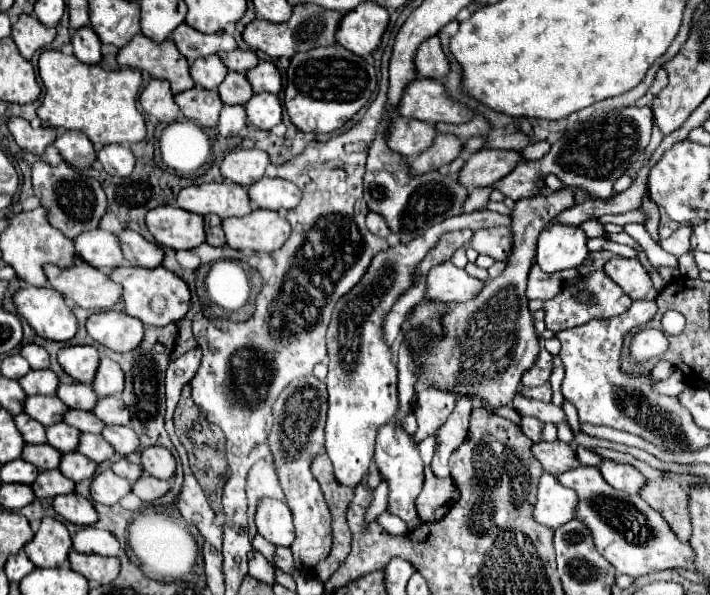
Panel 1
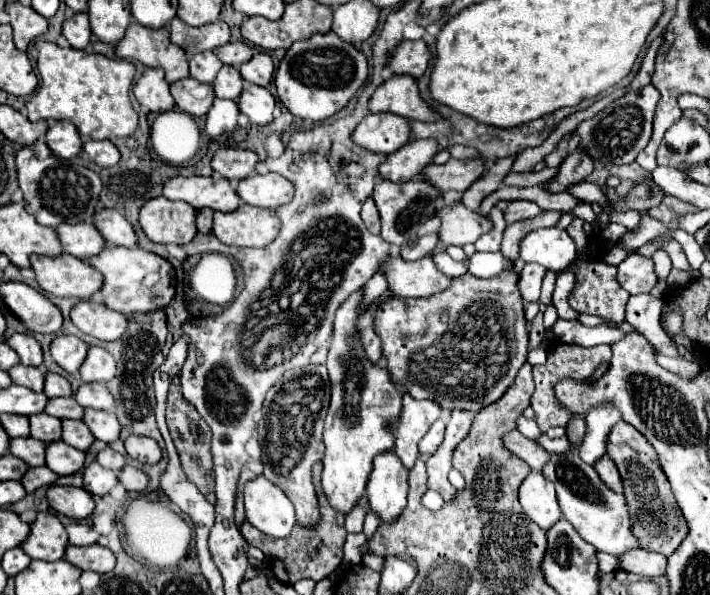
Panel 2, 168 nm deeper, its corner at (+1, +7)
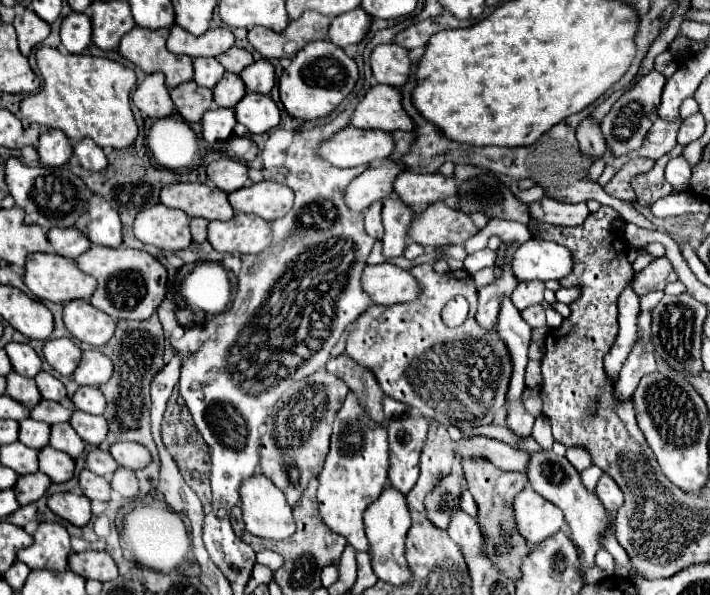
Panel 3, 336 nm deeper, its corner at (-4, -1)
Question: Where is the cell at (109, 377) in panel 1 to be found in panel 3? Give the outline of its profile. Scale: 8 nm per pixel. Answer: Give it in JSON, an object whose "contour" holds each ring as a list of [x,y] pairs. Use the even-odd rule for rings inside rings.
{"contour":[[[84,351],[82,361],[78,365],[78,369],[74,371],[74,381],[82,381],[78,385],[94,385],[100,387],[104,385],[112,375],[112,363],[106,355],[102,355],[100,351]]]}

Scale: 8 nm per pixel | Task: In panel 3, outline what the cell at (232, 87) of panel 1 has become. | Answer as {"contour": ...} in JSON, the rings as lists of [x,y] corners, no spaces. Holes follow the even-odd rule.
{"contour":[[[226,73],[214,89],[214,103],[218,107],[234,108],[244,95],[246,95],[246,87],[242,79],[234,73]]]}

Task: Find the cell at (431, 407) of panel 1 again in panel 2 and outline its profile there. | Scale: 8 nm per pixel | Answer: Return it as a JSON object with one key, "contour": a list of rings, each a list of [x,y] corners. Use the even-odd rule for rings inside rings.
{"contour":[[[403,395],[403,409],[397,423],[391,425],[391,433],[395,435],[393,453],[401,459],[405,469],[413,469],[417,461],[417,445],[429,427],[441,417],[441,407],[429,399],[417,401],[411,395]]]}

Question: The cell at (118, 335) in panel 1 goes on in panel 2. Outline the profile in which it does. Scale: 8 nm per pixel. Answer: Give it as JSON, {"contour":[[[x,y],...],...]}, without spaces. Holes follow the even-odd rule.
{"contour":[[[89,299],[73,305],[71,321],[81,333],[101,341],[115,341],[127,329],[127,317],[123,313],[117,313],[103,303],[95,303]]]}

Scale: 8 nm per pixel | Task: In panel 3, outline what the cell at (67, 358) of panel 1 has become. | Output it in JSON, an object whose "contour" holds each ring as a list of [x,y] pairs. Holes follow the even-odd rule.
{"contour":[[[66,337],[52,339],[52,341],[46,341],[46,345],[44,345],[44,359],[60,375],[72,377],[74,369],[78,367],[78,363],[82,359],[82,351],[72,339],[66,339]]]}

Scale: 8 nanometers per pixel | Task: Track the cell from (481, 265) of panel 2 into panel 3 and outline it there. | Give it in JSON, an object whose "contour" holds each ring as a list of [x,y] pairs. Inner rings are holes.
{"contour":[[[484,267],[484,269],[480,269],[480,271],[476,271],[474,275],[474,283],[476,283],[476,287],[480,289],[480,287],[484,287],[484,285],[490,285],[496,277],[494,277],[494,269],[492,267]]]}

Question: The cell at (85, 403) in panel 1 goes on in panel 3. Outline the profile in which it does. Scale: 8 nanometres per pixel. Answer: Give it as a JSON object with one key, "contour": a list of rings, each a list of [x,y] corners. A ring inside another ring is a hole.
{"contour":[[[40,371],[34,379],[36,379],[36,385],[42,393],[42,399],[48,399],[48,401],[64,401],[66,399],[66,387],[50,373]]]}

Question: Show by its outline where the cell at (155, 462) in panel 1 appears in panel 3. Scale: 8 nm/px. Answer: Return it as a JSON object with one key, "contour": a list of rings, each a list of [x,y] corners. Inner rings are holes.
{"contour":[[[122,441],[110,447],[110,455],[122,465],[122,467],[130,467],[132,471],[136,469],[144,469],[146,465],[150,465],[152,455],[146,447],[138,445],[138,443],[130,443],[130,441]]]}

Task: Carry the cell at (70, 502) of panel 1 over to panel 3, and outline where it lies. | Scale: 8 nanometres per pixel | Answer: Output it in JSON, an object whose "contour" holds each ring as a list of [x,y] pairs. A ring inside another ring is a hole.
{"contour":[[[54,493],[48,497],[48,507],[54,515],[70,521],[76,527],[84,527],[90,517],[90,499],[80,493]]]}

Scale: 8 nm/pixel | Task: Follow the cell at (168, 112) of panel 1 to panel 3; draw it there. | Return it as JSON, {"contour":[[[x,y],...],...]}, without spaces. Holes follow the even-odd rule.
{"contour":[[[162,73],[148,75],[132,95],[134,105],[152,119],[170,117],[174,113],[174,103],[170,99],[170,91],[164,85]]]}

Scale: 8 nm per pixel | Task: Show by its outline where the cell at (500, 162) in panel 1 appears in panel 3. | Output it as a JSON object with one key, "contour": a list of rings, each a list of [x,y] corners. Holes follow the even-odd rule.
{"contour":[[[404,171],[394,181],[394,193],[414,209],[422,209],[424,205],[444,201],[458,193],[458,181],[454,177],[444,177],[442,173],[412,173]]]}

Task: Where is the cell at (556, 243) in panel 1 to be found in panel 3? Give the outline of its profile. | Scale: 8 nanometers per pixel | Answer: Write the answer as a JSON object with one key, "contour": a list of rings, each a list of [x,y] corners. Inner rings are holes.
{"contour":[[[530,239],[522,243],[514,253],[512,267],[518,281],[548,281],[566,277],[574,267],[574,259],[570,249],[566,249],[564,245],[558,245],[554,241]]]}

